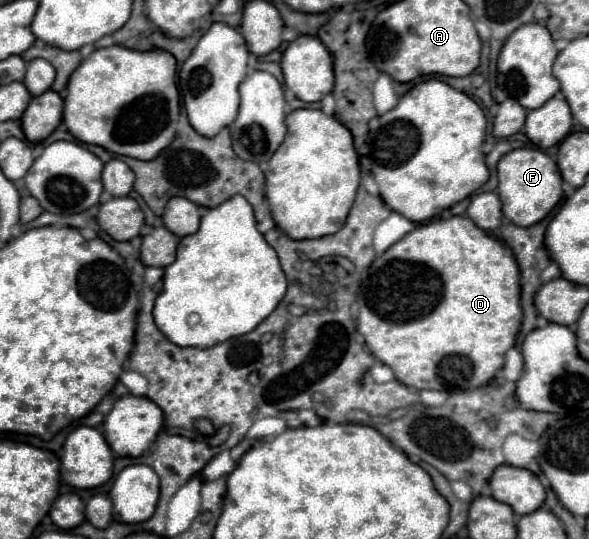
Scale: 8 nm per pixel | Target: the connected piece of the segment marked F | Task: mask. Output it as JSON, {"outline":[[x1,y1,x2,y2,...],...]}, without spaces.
{"outline":[[515,149,501,157,497,165,499,173,499,199,503,203,503,215,515,225,535,225,549,215,549,211,559,203,561,191,561,173,555,161,541,153,539,149]]}

